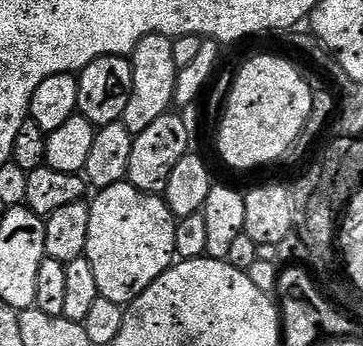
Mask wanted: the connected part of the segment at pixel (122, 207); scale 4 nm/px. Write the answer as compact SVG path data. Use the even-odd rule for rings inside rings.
M128 182L108 186L95 196L84 255L96 274L98 295L128 306L175 263L178 220L161 195L142 192Z

